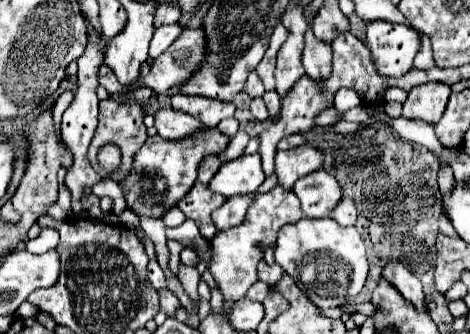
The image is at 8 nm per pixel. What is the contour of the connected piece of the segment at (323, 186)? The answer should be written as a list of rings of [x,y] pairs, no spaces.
[[[323,169],[301,177],[301,181],[295,183],[293,191],[301,201],[301,209],[305,217],[311,219],[329,217],[333,205],[337,205],[337,201],[343,195],[343,189],[337,185],[337,179],[325,173]]]

